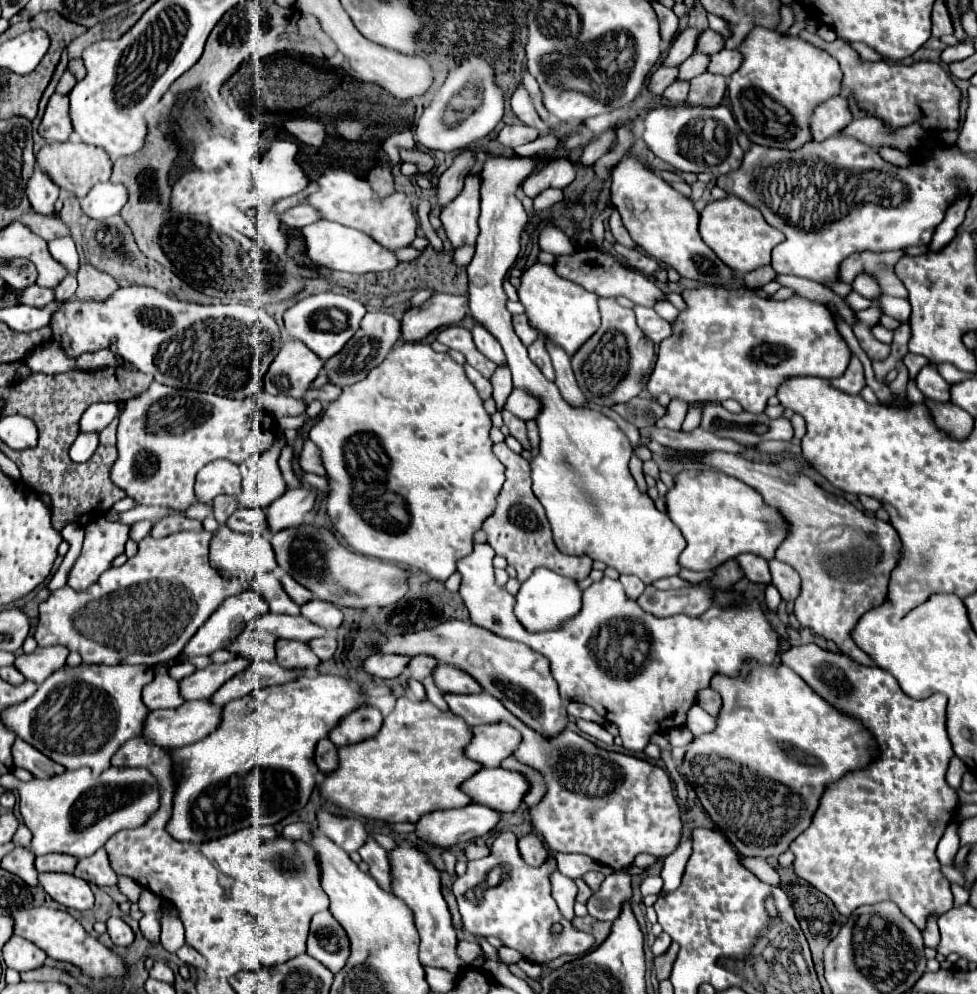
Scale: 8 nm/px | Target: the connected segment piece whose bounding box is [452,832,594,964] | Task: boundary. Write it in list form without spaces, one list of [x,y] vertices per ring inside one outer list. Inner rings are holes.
[[[502,832],[494,840],[490,854],[480,860],[470,860],[466,874],[460,876],[452,886],[464,928],[476,936],[496,936],[504,942],[504,946],[522,952],[526,960],[536,964],[550,962],[562,954],[586,954],[594,944],[594,936],[574,928],[570,920],[562,918],[550,894],[550,874],[554,870],[556,862],[552,856],[548,856],[548,860],[540,868],[528,866],[518,852],[518,838],[512,832]],[[496,866],[504,868],[506,880],[502,880],[498,886],[488,886],[488,872]],[[554,922],[560,922],[564,926],[560,936],[550,934],[550,926]]]

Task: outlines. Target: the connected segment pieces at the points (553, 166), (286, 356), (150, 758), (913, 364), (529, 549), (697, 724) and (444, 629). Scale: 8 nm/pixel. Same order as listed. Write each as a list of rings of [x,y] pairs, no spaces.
[[[554,158],[542,164],[524,184],[522,192],[528,198],[536,198],[546,188],[566,188],[576,178],[574,166],[566,158]]]
[[[298,340],[286,342],[264,376],[264,390],[302,398],[322,366],[324,362],[306,344]]]
[[[132,738],[112,758],[112,766],[150,770],[158,778],[162,790],[160,810],[148,820],[146,826],[136,830],[120,830],[106,842],[104,848],[110,856],[114,872],[118,876],[132,878],[162,900],[178,906],[185,940],[208,960],[208,976],[230,978],[240,970],[260,970],[304,954],[312,916],[328,908],[328,898],[320,888],[320,870],[314,850],[302,840],[280,840],[272,826],[258,824],[238,830],[236,834],[228,834],[226,838],[216,838],[214,842],[202,842],[202,846],[174,840],[166,831],[174,796],[174,762],[170,762],[170,754],[172,750],[162,750],[162,746],[150,746],[148,742],[142,742],[142,738]]]
[[[907,353],[903,358],[903,363],[907,367],[909,377],[916,378],[918,372],[928,364],[928,359],[920,355],[914,355],[912,353]]]
[[[504,442],[494,444],[494,454],[506,466],[506,482],[500,490],[496,512],[482,526],[482,530],[488,534],[488,544],[496,550],[496,554],[504,556],[510,566],[514,566],[518,582],[528,580],[534,568],[540,566],[572,580],[584,580],[592,570],[592,560],[586,556],[568,556],[556,548],[544,508],[532,492],[530,462],[520,454],[514,454]]]
[[[694,706],[690,712],[688,712],[688,718],[686,718],[686,726],[696,734],[706,734],[706,732],[712,732],[716,728],[716,718],[710,716],[706,710],[702,710],[700,706]]]
[[[450,620],[432,630],[394,636],[374,648],[382,654],[430,654],[442,664],[454,664],[462,668],[464,672],[474,676],[488,694],[498,698],[520,722],[524,722],[534,732],[546,738],[558,736],[560,730],[568,724],[568,712],[560,700],[558,686],[550,674],[550,662],[528,646],[500,638],[480,626],[474,626],[472,622]]]

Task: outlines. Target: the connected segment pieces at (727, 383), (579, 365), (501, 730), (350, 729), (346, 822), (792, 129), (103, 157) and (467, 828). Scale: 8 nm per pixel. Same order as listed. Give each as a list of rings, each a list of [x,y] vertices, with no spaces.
[[[720,286],[684,290],[682,298],[688,308],[680,312],[672,324],[672,336],[658,346],[658,360],[648,380],[648,392],[652,398],[658,398],[664,392],[668,392],[672,398],[682,398],[688,404],[724,402],[732,398],[740,402],[746,412],[760,414],[766,408],[768,398],[776,396],[778,386],[786,378],[818,376],[830,380],[838,378],[850,362],[852,352],[836,330],[830,310],[822,302],[812,302],[802,296],[792,296],[788,300],[768,300],[750,288]]]
[[[600,298],[598,300],[598,308],[602,314],[602,326],[600,330],[574,354],[572,358],[572,368],[574,368],[574,376],[578,380],[578,386],[582,388],[584,396],[598,404],[598,406],[606,406],[612,408],[620,402],[630,402],[634,396],[638,396],[642,392],[642,388],[646,386],[644,378],[648,376],[652,362],[654,362],[654,342],[638,328],[636,318],[634,318],[634,310],[622,308],[614,298]]]
[[[496,722],[494,726],[478,726],[472,730],[474,738],[466,746],[466,756],[480,762],[486,768],[498,768],[500,762],[514,754],[522,736],[506,722]]]
[[[362,706],[348,714],[332,732],[330,740],[336,748],[342,748],[344,744],[358,744],[366,738],[372,738],[374,732],[378,732],[382,726],[382,714],[374,706]]]
[[[326,808],[316,810],[318,828],[340,848],[344,848],[348,854],[356,852],[368,838],[368,832],[364,830],[362,822],[348,816],[336,816],[330,814]]]
[[[754,28],[738,50],[744,62],[730,76],[728,92],[732,114],[750,142],[782,150],[798,150],[812,142],[810,114],[814,106],[840,94],[840,64],[800,36],[782,36],[766,28]]]
[[[68,140],[68,142],[54,142],[46,144],[38,154],[36,154],[38,166],[64,190],[70,194],[82,198],[90,192],[90,188],[98,182],[106,182],[112,174],[112,160],[106,154],[106,150],[98,146],[84,144],[80,140]]]
[[[468,804],[454,810],[438,810],[422,816],[416,836],[438,846],[454,846],[488,834],[500,820],[500,812],[482,804]]]

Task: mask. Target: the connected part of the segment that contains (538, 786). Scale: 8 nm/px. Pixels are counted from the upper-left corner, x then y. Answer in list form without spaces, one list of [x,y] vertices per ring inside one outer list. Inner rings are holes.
[[[526,766],[526,768],[528,768],[526,774],[532,778],[532,782],[530,782],[530,792],[526,794],[524,802],[526,802],[528,808],[534,808],[546,794],[546,782],[544,782],[544,778],[542,778],[542,774],[538,770],[534,770],[532,766]]]

